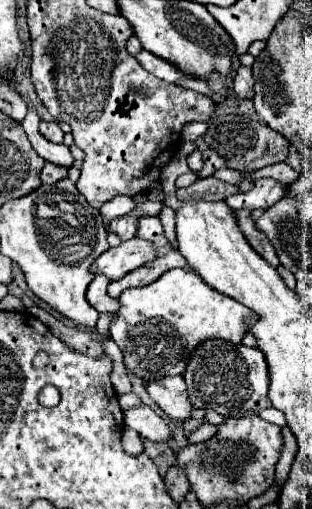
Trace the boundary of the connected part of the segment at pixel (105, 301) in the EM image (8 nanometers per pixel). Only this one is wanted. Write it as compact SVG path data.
M96 276L92 280L92 284L88 286L88 292L86 292L86 300L92 308L96 308L98 312L114 312L118 310L118 300L116 298L110 298L106 288L108 288L108 280L106 276Z

